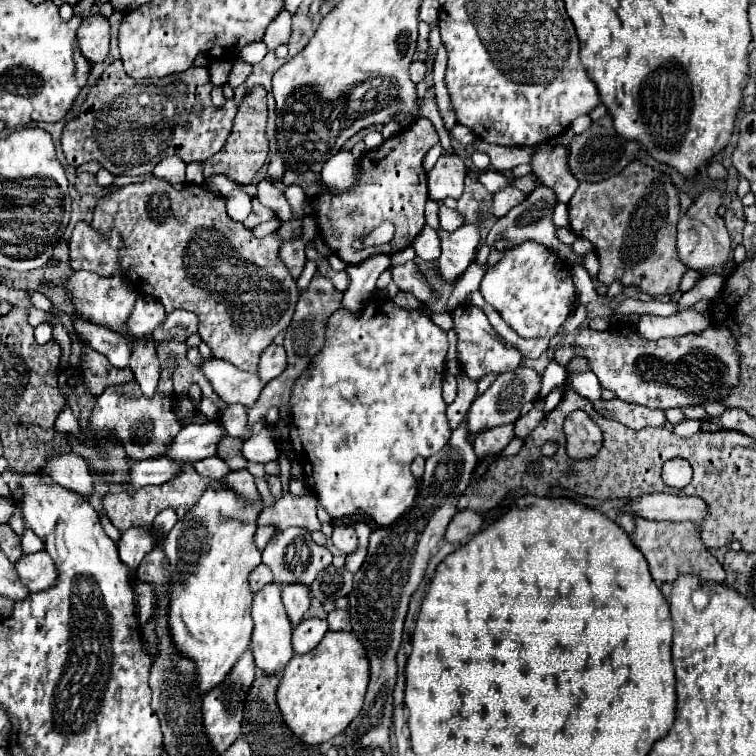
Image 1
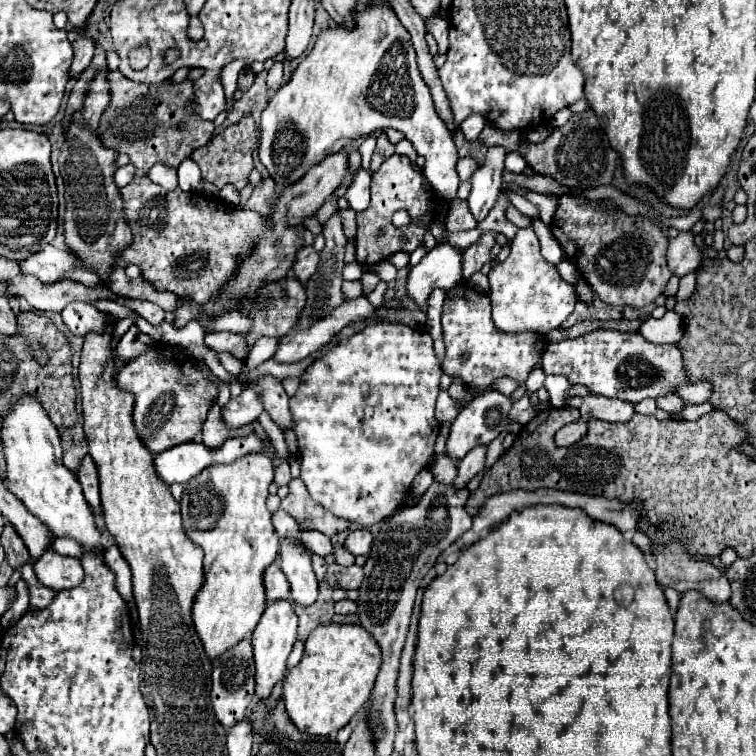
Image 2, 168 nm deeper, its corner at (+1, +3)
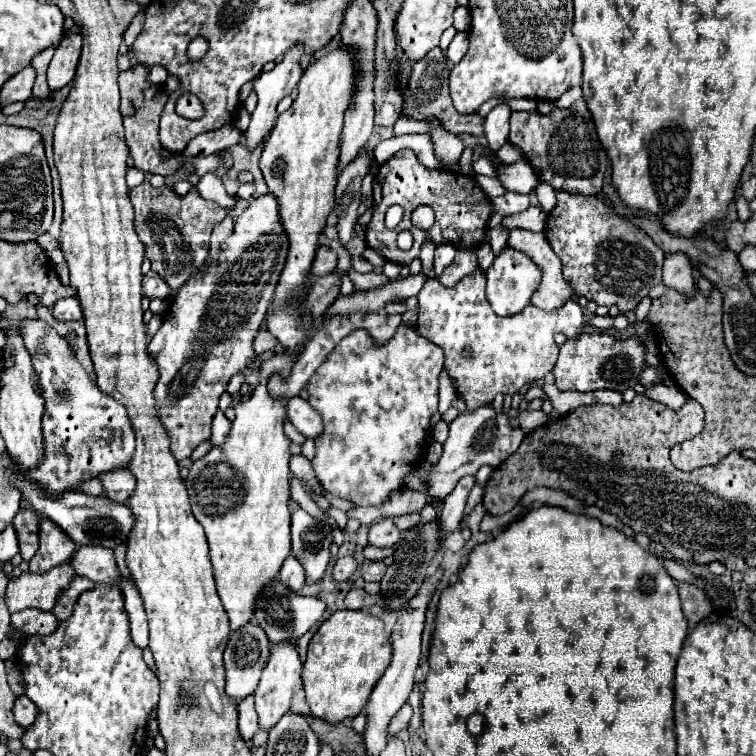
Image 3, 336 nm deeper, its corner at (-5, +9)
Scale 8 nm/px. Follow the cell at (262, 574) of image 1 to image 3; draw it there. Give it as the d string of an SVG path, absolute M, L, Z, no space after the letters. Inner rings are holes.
M294 556L286 558L286 562L284 562L278 578L280 578L280 582L284 586L288 586L294 592L300 592L300 588L304 586L304 580L306 580L304 578L304 568L300 568L300 562Z

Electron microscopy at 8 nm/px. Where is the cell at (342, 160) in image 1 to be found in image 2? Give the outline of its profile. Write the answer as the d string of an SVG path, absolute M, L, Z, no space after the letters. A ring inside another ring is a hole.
M360 168L354 174L354 182L346 190L346 198L354 212L362 212L368 208L368 204L370 204L370 174L364 168Z

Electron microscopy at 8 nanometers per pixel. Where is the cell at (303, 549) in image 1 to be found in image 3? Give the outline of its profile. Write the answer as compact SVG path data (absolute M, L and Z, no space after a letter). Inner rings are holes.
M338 558L336 560L336 564L334 564L334 568L332 568L332 574L334 574L334 578L336 580L348 580L350 576L352 576L352 572L356 570L356 560L354 558Z

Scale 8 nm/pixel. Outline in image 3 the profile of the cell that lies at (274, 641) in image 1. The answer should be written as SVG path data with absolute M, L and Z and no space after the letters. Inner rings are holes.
M282 640L282 644L272 644L270 648L270 660L262 672L260 684L254 692L254 700L256 700L256 712L260 716L260 728L270 730L288 710L290 710L290 702L294 692L298 692L302 688L300 682L300 672L302 672L302 660L298 656L296 644L292 644L290 640Z

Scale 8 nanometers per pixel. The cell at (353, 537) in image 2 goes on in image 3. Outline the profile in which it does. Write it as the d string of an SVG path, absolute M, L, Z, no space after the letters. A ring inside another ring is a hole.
M392 518L378 520L368 530L368 544L372 546L386 548L386 546L394 546L398 540L400 540L400 530L394 526Z

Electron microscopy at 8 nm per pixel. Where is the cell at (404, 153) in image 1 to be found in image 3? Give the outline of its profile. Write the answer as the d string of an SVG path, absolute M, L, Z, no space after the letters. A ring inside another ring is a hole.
M400 150L396 152L388 162L380 166L380 170L374 176L374 214L370 224L366 226L366 244L376 250L380 256L386 260L398 262L398 264L410 264L414 258L420 256L420 246L426 238L432 238L436 244L442 242L454 242L458 248L472 248L480 246L486 222L492 214L492 202L484 194L484 190L476 184L476 180L458 174L458 172L440 172L440 170L430 170L422 166L412 150ZM392 204L400 204L404 208L404 218L396 230L388 230L384 226L384 214L386 208ZM426 204L436 212L436 222L434 226L424 232L418 230L410 222L410 214L416 206ZM400 230L410 230L414 234L414 246L410 250L400 250L396 246L396 234Z

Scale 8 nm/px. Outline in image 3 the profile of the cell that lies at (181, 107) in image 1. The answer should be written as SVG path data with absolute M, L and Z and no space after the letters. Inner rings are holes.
M138 64L136 68L130 68L126 72L120 72L120 86L122 86L122 118L124 118L124 130L126 130L126 140L130 154L134 156L134 166L152 172L152 174L176 174L182 164L184 156L180 152L164 158L162 150L164 146L160 144L160 116L164 110L164 104L168 100L168 92L162 86L150 84L148 80L148 66Z

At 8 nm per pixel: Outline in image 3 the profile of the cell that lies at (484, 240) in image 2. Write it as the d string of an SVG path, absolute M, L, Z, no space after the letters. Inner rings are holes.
M462 248L462 250L458 250L454 262L442 272L442 276L438 280L444 286L454 286L464 276L468 276L468 272L476 272L476 268L480 268L478 256L476 256L476 248L472 248L472 250L470 248Z

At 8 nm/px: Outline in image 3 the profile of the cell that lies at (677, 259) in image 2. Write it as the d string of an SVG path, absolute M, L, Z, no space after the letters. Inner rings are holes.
M672 252L666 256L662 280L668 288L680 292L682 296L692 296L694 292L694 278L692 278L692 264L690 256L684 252Z

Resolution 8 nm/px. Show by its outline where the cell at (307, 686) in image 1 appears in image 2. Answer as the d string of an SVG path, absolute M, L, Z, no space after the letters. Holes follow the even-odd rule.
M322 624L310 632L302 660L296 668L292 668L284 680L284 704L292 718L292 722L314 736L328 736L330 732L346 726L354 714L358 714L364 704L370 700L378 670L382 664L382 654L378 650L378 642L360 626L360 624Z

